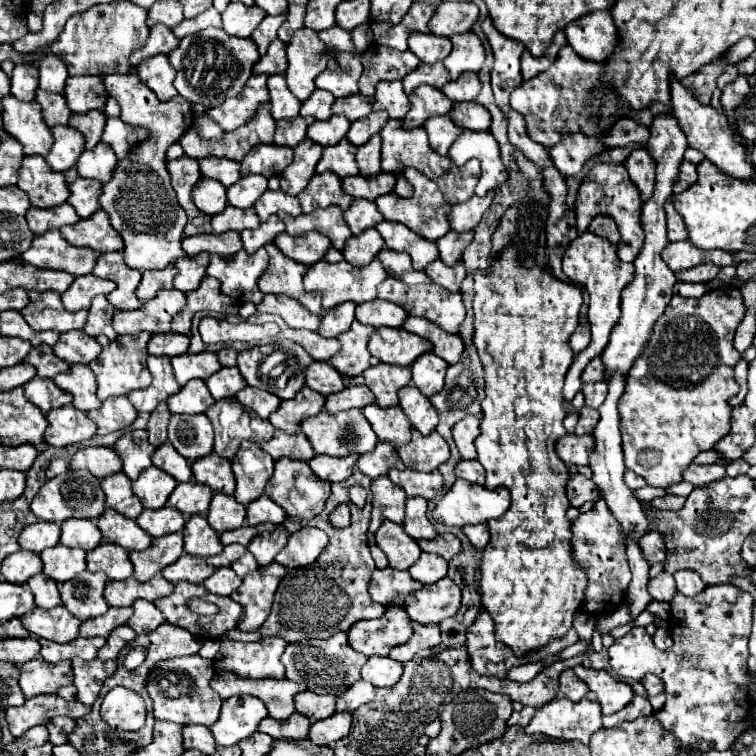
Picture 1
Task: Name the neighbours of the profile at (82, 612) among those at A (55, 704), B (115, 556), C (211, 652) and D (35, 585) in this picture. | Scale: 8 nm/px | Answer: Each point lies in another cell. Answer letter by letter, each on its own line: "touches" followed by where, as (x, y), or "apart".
A: apart
B: touches (98, 571)
C: apart
D: touches (59, 593)

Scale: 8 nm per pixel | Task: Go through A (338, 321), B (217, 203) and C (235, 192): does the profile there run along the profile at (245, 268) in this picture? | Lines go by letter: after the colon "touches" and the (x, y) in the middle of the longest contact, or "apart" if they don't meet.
A: apart
B: apart
C: apart

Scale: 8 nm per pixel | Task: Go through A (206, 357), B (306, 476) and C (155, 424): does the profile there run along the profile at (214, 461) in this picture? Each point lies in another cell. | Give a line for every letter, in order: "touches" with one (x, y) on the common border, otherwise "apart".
A: apart
B: apart
C: apart

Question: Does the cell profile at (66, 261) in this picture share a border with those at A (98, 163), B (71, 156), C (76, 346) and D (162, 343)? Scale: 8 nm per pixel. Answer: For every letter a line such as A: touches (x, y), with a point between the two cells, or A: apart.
A: apart
B: apart
C: apart
D: apart

